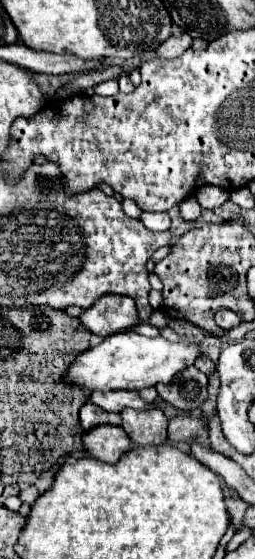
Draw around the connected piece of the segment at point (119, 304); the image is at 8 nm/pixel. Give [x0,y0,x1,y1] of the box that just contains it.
[78,294,138,336]

